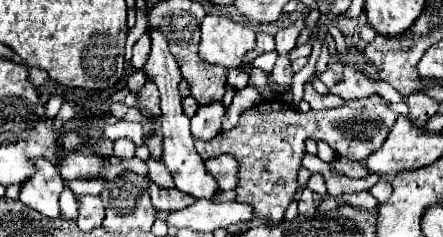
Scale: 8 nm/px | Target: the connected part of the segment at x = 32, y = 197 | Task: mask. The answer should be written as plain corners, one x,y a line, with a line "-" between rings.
35,159
35,165
39,165
39,171
27,179
27,183
23,183
19,201
45,217
57,217
59,195
65,187
59,169
47,163
47,159

